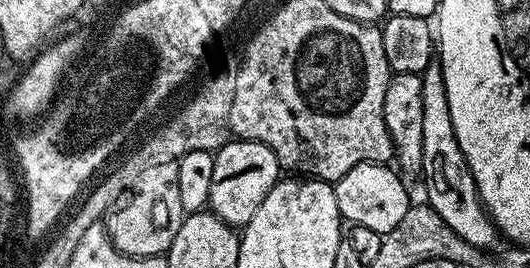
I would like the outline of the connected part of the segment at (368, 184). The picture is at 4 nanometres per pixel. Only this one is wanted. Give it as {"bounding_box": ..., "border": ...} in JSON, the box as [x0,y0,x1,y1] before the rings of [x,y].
{"bounding_box":[335,162,411,234],"border":[[[385,162],[360,164],[347,170],[343,178],[335,181],[335,198],[341,211],[342,221],[350,225],[368,226],[370,230],[382,234],[395,230],[395,225],[411,207],[411,199],[409,200],[409,192],[405,189],[404,182],[400,180],[402,177],[389,167],[390,165]]]}

